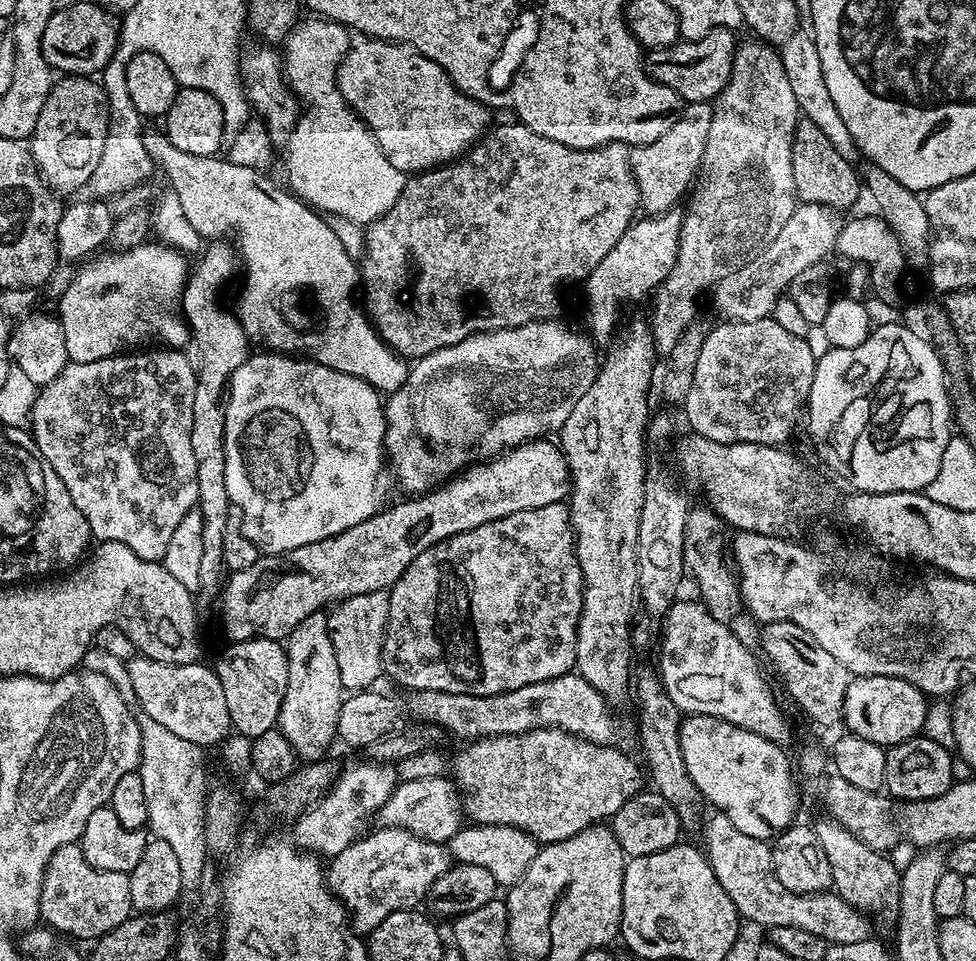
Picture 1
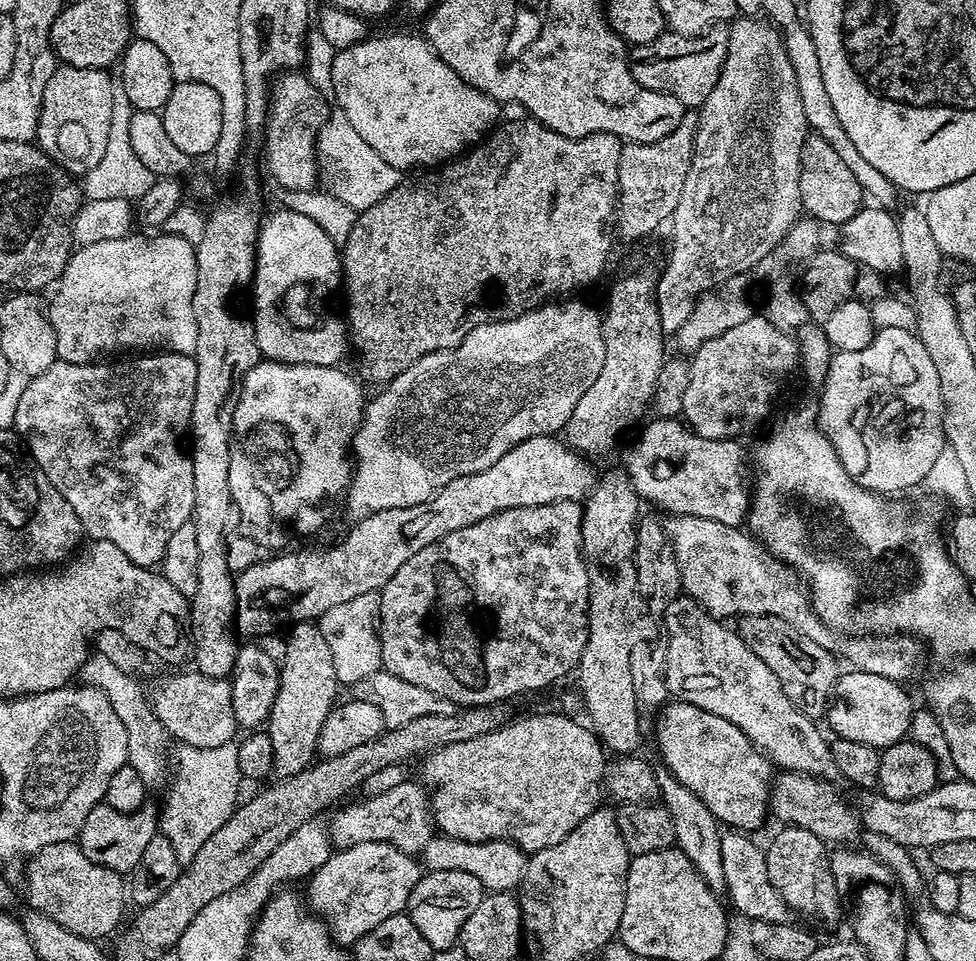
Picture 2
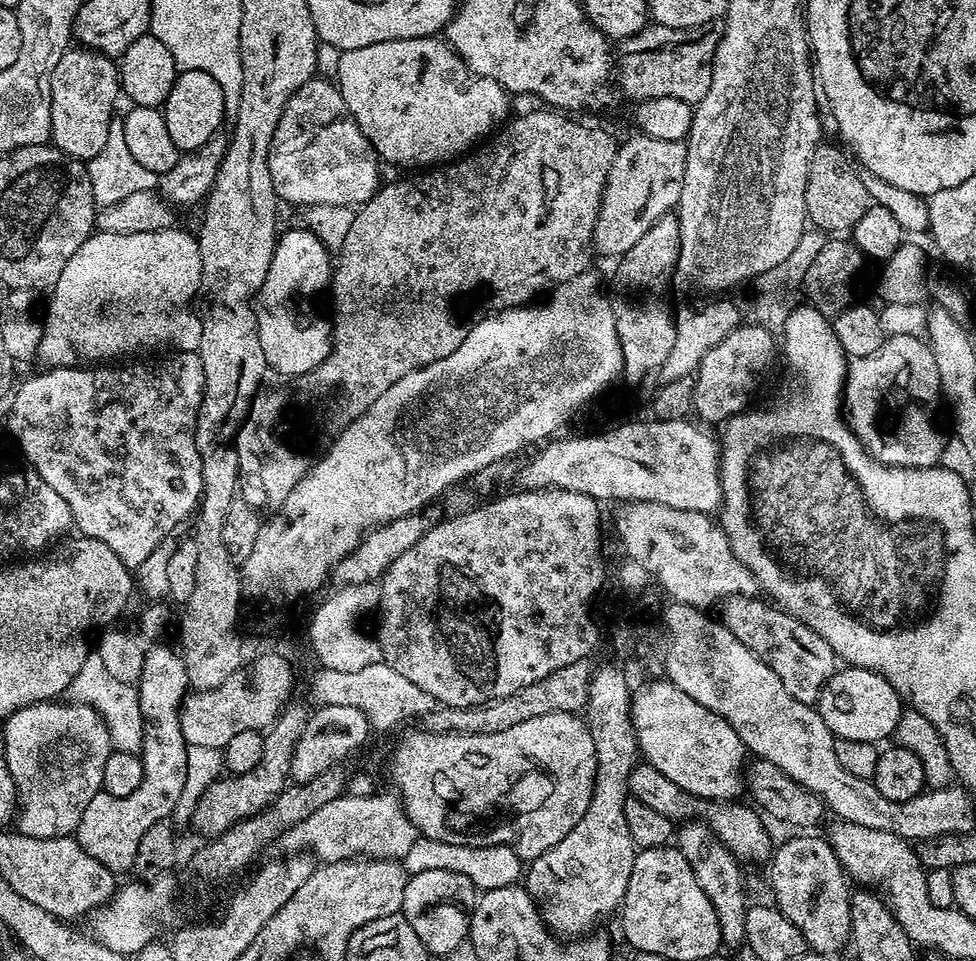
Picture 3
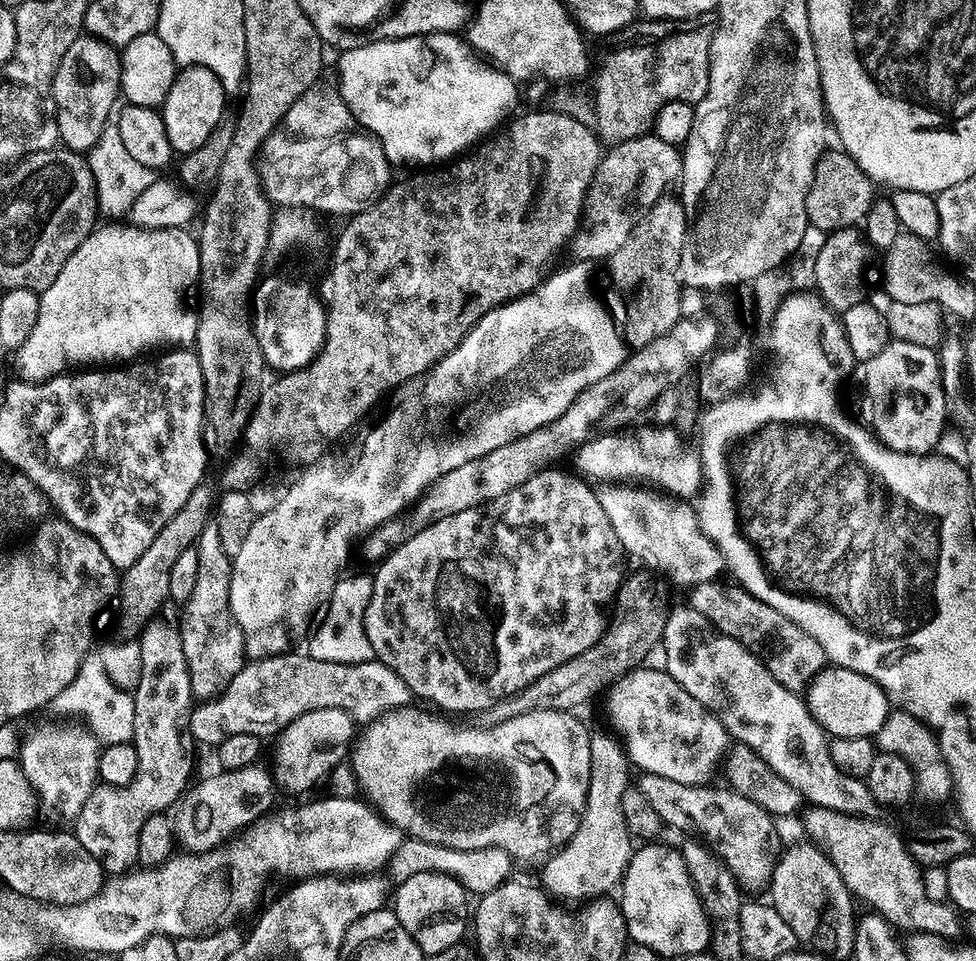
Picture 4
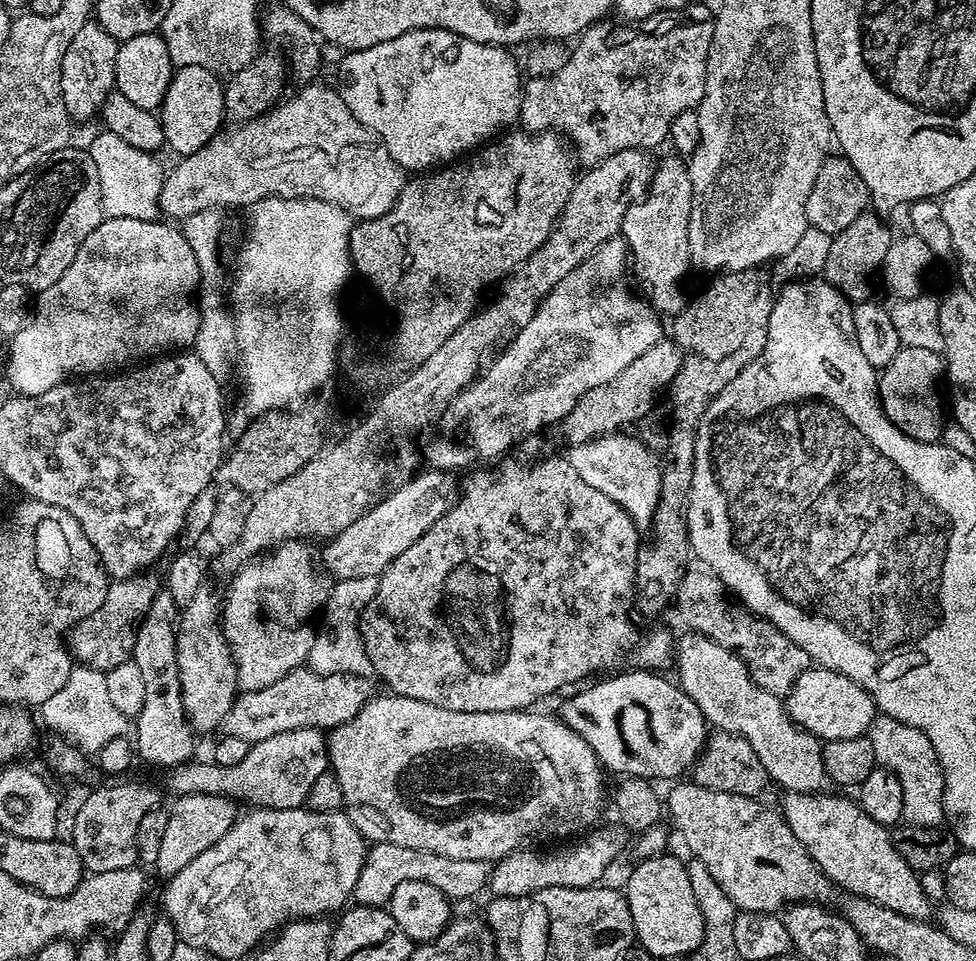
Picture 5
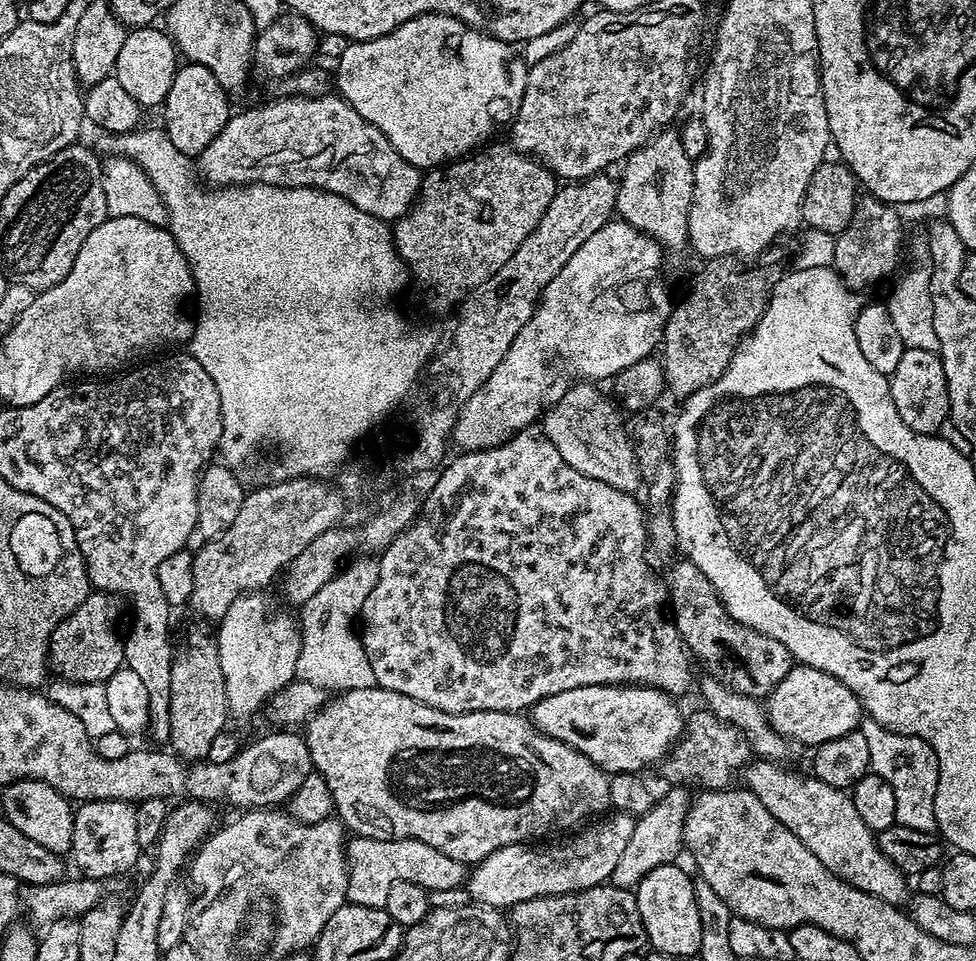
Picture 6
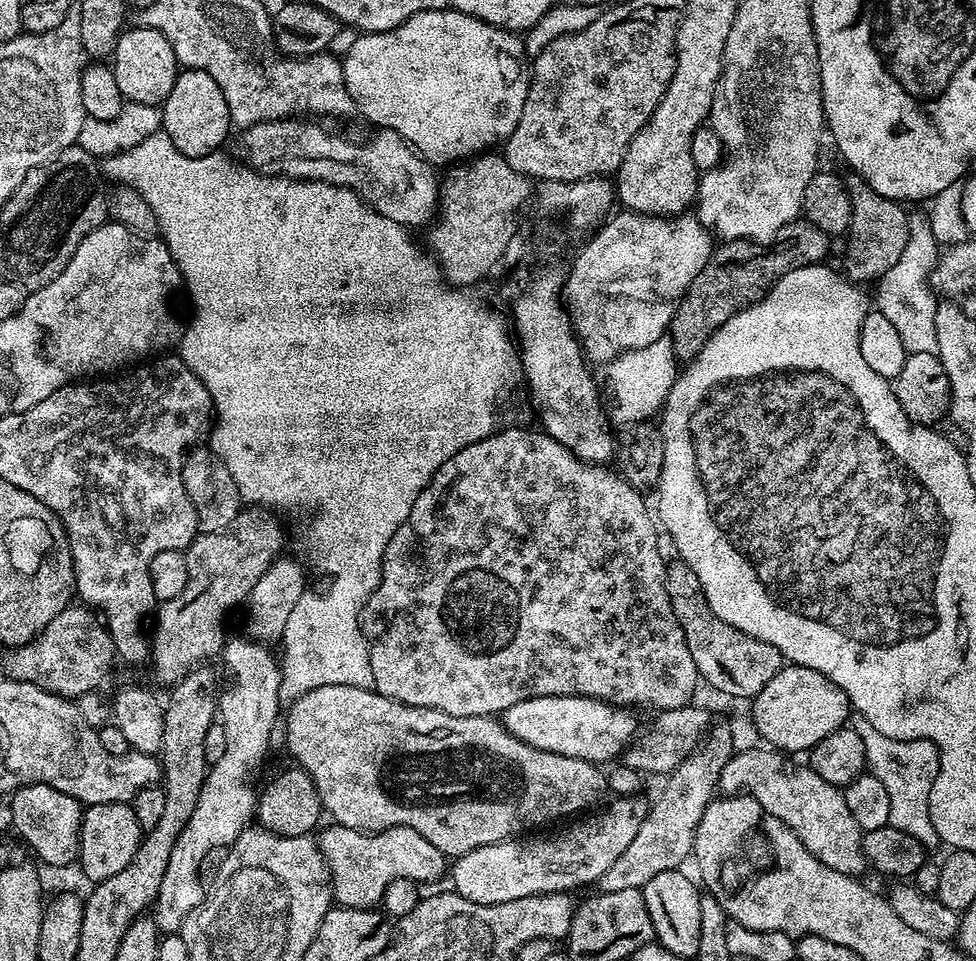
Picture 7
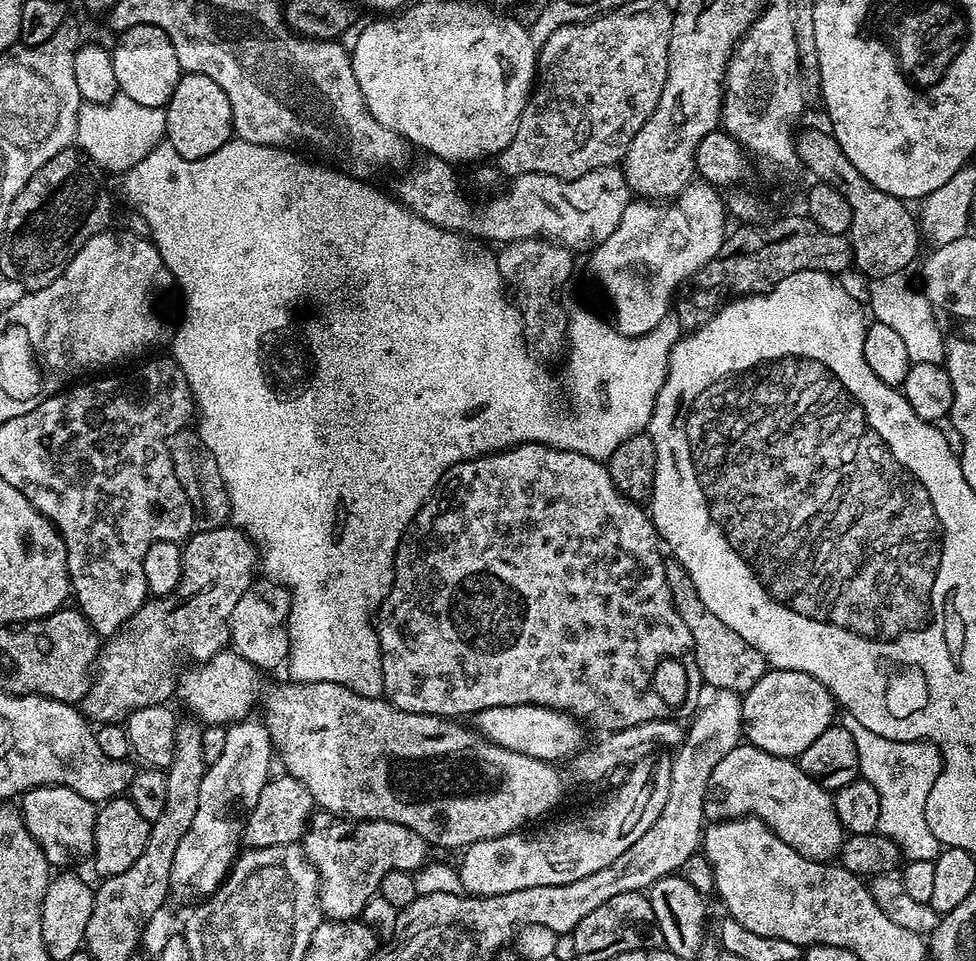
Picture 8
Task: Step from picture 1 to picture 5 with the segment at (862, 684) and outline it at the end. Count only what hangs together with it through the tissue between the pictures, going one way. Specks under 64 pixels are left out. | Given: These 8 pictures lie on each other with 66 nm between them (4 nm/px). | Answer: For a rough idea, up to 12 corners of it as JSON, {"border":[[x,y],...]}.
{"border":[[809,667],[795,695],[824,742],[865,735],[878,715],[862,686]]}

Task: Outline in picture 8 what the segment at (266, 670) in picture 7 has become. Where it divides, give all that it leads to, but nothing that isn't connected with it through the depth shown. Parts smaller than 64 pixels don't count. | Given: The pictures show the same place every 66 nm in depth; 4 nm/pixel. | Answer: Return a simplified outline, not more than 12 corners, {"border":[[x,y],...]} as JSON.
{"border":[[263,719],[227,725],[170,865],[198,892],[231,869],[273,771]]}

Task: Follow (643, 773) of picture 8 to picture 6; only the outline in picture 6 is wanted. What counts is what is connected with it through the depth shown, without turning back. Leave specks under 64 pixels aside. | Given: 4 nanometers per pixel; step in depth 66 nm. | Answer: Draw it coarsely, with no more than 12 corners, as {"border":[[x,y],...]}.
{"border":[[613,811],[561,844],[494,850],[467,873],[508,910],[611,881],[637,821]]}

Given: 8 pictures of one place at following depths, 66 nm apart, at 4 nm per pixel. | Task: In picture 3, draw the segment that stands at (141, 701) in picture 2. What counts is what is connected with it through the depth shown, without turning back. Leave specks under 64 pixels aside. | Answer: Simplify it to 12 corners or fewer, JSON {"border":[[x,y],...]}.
{"border":[[89,653],[65,695],[99,713],[117,751],[143,749],[139,689]]}

